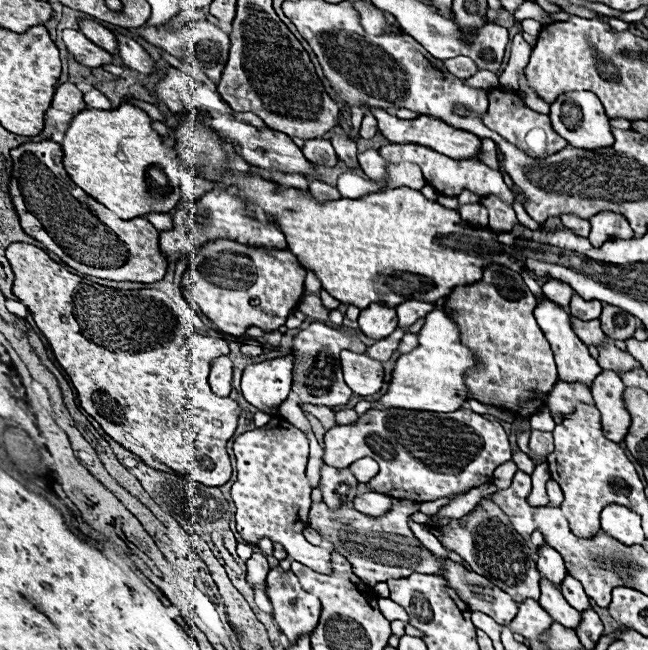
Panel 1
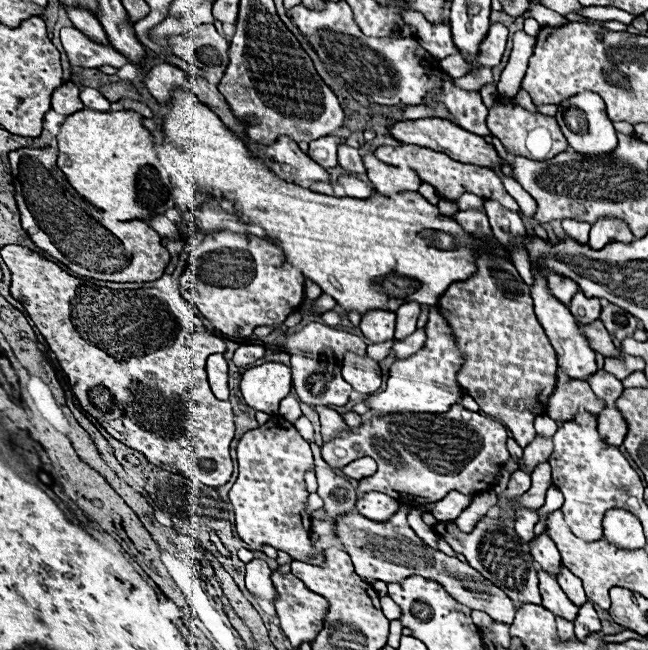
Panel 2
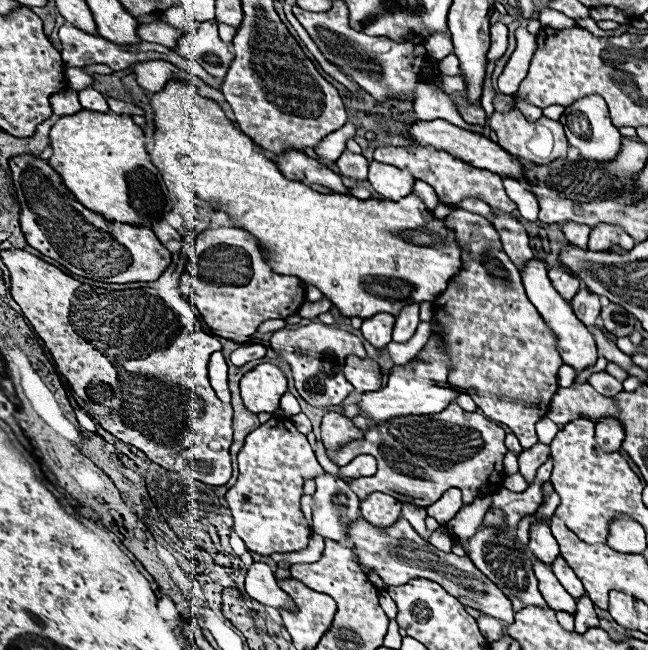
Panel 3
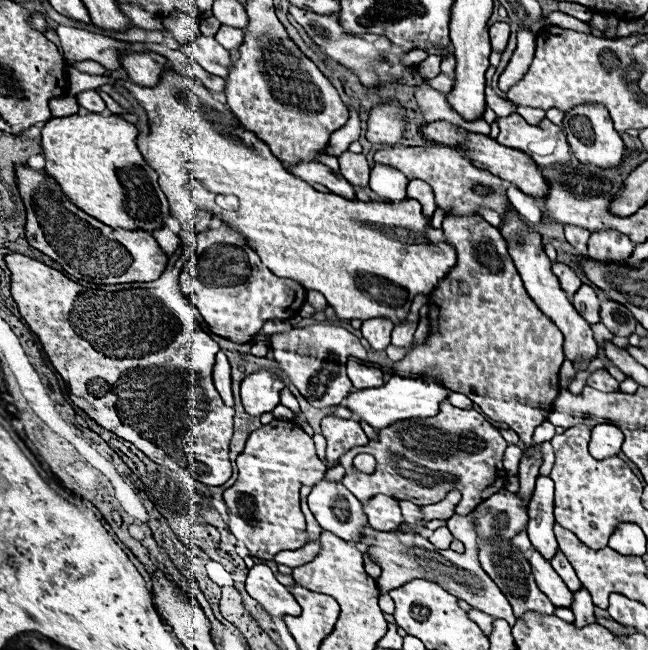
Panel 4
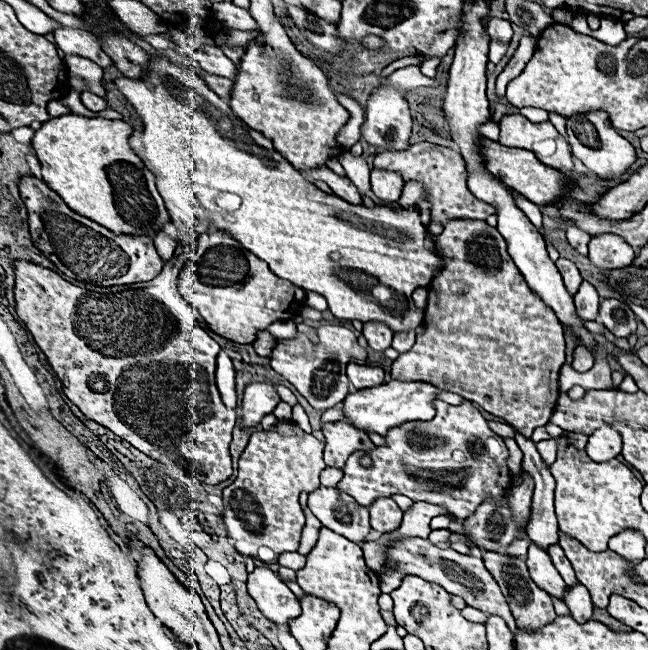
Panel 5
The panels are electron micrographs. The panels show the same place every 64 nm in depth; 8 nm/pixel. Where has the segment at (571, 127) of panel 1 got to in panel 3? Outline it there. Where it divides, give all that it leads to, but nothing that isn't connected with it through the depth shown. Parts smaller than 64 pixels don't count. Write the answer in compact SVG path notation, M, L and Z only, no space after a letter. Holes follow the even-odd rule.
M588 96L588 98L580 98L576 100L576 104L570 104L562 118L560 124L566 130L568 142L570 146L578 148L580 158L584 160L596 160L596 162L610 162L618 156L620 152L620 132L612 126L610 122L610 114L608 108L604 104L604 100L600 100L600 96Z

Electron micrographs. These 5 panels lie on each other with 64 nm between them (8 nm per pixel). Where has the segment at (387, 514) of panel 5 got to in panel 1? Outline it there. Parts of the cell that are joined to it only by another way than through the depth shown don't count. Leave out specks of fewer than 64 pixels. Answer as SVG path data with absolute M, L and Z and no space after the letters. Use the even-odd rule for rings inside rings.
M366 492L362 496L356 496L356 500L352 502L354 508L358 512L364 512L368 516L384 516L386 512L390 512L392 508L392 498L384 496L380 492Z

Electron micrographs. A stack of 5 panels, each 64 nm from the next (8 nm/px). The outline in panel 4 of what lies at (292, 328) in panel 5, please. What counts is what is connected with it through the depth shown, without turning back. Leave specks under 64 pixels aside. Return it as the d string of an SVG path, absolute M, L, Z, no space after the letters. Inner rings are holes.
M270 320L268 324L264 324L262 332L272 336L272 334L284 334L284 332L290 332L292 330L292 324L288 322L280 322L280 320Z

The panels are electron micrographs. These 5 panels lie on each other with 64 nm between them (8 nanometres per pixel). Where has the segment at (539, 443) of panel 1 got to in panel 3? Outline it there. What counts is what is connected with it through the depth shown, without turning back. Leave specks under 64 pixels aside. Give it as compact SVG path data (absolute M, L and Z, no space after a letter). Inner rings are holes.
M534 444L532 448L522 450L522 454L518 456L518 464L520 464L520 474L524 476L524 480L528 484L532 484L532 480L536 476L536 468L540 468L544 464L548 454L550 454L548 444Z

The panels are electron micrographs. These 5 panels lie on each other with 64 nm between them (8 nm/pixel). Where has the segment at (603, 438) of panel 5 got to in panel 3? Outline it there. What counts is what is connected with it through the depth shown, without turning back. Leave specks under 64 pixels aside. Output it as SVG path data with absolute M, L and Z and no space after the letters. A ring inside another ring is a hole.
M610 416L601 418L595 424L596 452L618 452L624 440L622 424Z

